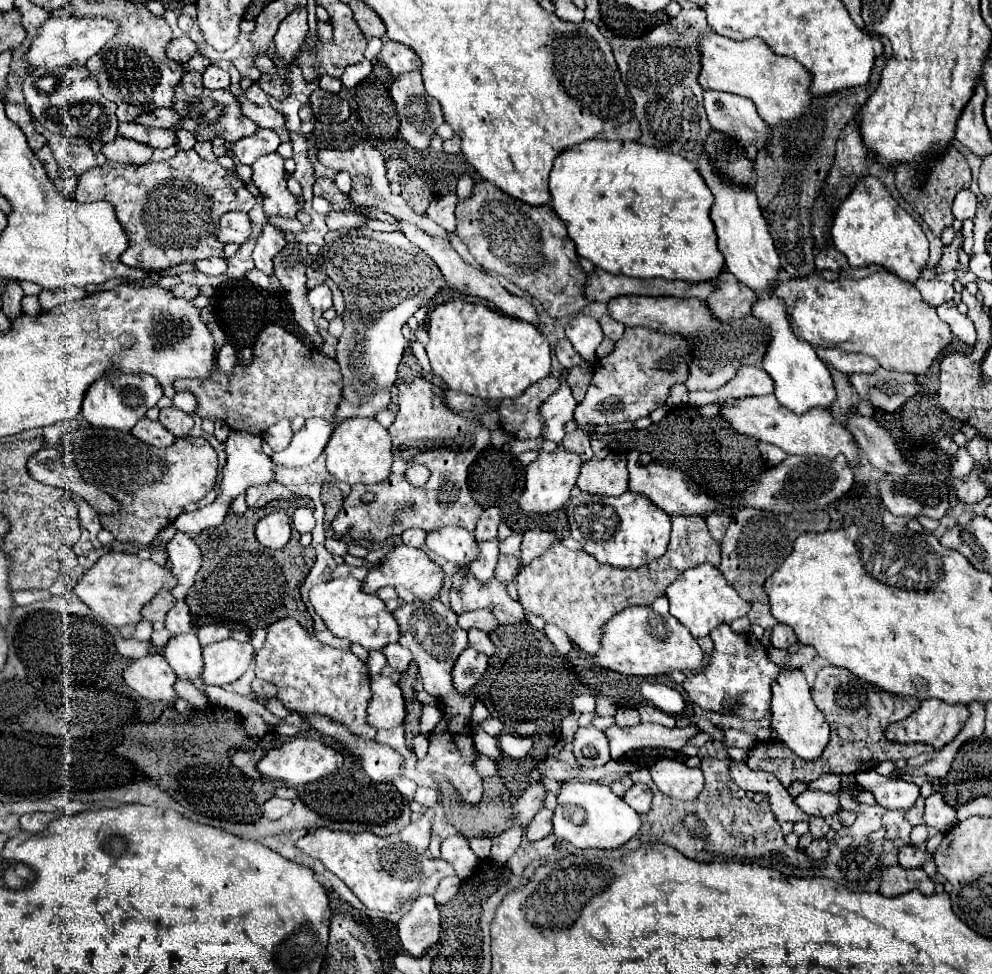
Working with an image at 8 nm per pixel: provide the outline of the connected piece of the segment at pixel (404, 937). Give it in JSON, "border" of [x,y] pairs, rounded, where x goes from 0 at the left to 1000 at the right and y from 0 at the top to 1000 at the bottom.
{"border":[[[423,920],[415,934],[401,947],[401,961],[407,975],[422,984],[444,963],[444,936],[438,920]]]}

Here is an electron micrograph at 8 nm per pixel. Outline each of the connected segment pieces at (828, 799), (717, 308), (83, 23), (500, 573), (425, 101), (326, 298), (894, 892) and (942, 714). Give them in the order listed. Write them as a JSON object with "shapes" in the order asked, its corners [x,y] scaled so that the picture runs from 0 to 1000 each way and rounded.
{"shapes":[[[[813,811],[800,819],[800,825],[815,838],[837,838],[845,834],[845,815]]],[[[736,279],[726,281],[724,296],[714,304],[714,314],[726,329],[748,326],[758,320],[758,312],[762,312],[762,302]]],[[[65,12],[63,16],[48,18],[40,29],[38,35],[26,53],[28,64],[34,70],[65,70],[65,68],[85,68],[89,60],[93,60],[97,53],[105,49],[105,45],[117,37],[121,27],[117,21],[103,21],[103,18],[77,18],[71,12]]],[[[504,571],[502,581],[500,581],[500,593],[504,598],[518,598],[518,593],[522,591],[524,585],[524,577],[520,571]]],[[[423,74],[401,78],[395,84],[393,99],[399,107],[407,144],[419,154],[431,152],[433,142],[438,140],[438,133],[448,125],[448,119],[444,107],[429,97]]],[[[323,292],[315,298],[310,298],[310,310],[317,318],[331,318],[335,314],[335,300],[329,292]]],[[[897,889],[889,897],[889,908],[887,908],[887,918],[889,920],[907,920],[917,914],[927,914],[931,920],[942,918],[942,906],[933,899],[929,891],[913,893],[909,889]]],[[[938,717],[938,719],[931,719],[927,723],[927,727],[913,739],[897,743],[893,747],[893,758],[909,762],[909,764],[911,762],[931,762],[931,764],[940,764],[944,770],[948,770],[966,756],[966,752],[972,747],[972,741],[976,739],[976,735],[978,735],[978,731],[976,731],[974,723],[954,723],[950,719]]]]}

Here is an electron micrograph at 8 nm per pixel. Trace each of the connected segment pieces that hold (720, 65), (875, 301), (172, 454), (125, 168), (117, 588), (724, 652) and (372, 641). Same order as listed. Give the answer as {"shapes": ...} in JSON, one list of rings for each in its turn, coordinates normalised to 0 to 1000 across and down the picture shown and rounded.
{"shapes":[[[[718,33],[714,37],[708,37],[706,53],[708,90],[756,101],[774,129],[788,127],[790,123],[802,123],[802,119],[806,119],[806,115],[810,115],[810,111],[815,111],[821,101],[817,94],[819,76],[800,60],[782,57],[766,39],[742,43]]],[[[821,279],[813,285],[794,290],[800,290],[800,312],[796,314],[796,310],[792,310],[798,341],[806,349],[817,351],[821,357],[847,357],[855,363],[873,363],[883,368],[889,378],[931,384],[935,382],[938,374],[950,363],[950,359],[962,349],[958,337],[946,326],[944,318],[929,310],[927,300],[921,296],[921,292],[907,287],[903,281],[883,279],[869,287],[847,285],[843,290],[835,290]]],[[[83,427],[40,439],[40,448],[65,466],[73,466],[83,491],[123,517],[119,528],[101,530],[103,542],[121,556],[153,556],[157,546],[173,538],[188,517],[200,515],[218,497],[220,468],[208,450],[188,448],[177,450],[169,460],[153,460],[127,444],[91,439]]],[[[181,154],[175,162],[163,164],[163,166],[149,166],[143,170],[137,168],[113,168],[107,166],[105,170],[97,170],[87,175],[79,183],[77,191],[77,205],[79,207],[97,207],[97,205],[109,205],[117,211],[117,222],[125,236],[129,238],[131,253],[121,263],[121,269],[133,275],[141,275],[147,279],[161,279],[171,273],[183,271],[183,269],[198,269],[204,265],[226,263],[226,251],[218,246],[218,226],[222,226],[224,220],[234,216],[252,218],[258,209],[258,203],[250,197],[248,189],[238,181],[236,175],[224,172],[220,166],[210,166],[198,158],[198,154]]],[[[107,567],[101,571],[97,581],[79,595],[75,608],[95,630],[121,645],[129,641],[137,643],[143,637],[143,624],[163,606],[173,608],[177,602],[177,589],[169,581],[161,581],[153,575],[141,575],[135,569]]],[[[726,641],[716,649],[720,657],[720,669],[716,671],[716,682],[710,684],[704,692],[694,692],[690,708],[694,717],[702,721],[708,729],[720,729],[726,733],[738,733],[746,739],[770,739],[776,737],[776,719],[778,702],[786,694],[788,686],[776,680],[772,665],[764,659],[762,653],[742,651],[734,641]]],[[[357,591],[321,600],[313,606],[313,618],[327,634],[331,647],[337,649],[337,653],[365,661],[369,667],[385,667],[389,661],[401,659],[403,643],[399,641],[397,630],[391,628],[389,620],[379,610],[365,608],[365,600],[367,598]]]]}

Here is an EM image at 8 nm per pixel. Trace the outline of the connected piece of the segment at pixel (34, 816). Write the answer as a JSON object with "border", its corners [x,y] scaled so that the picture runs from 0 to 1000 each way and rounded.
{"border":[[[32,834],[32,836],[22,836],[20,838],[20,852],[24,854],[42,854],[46,852],[48,844],[56,842],[63,838],[60,834]]]}

